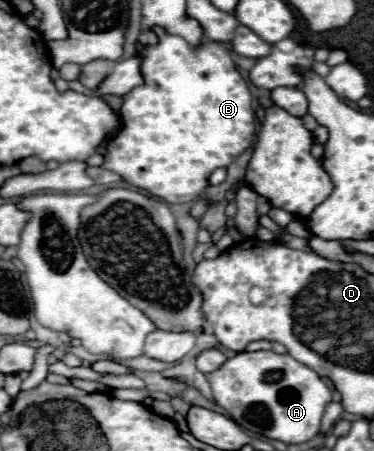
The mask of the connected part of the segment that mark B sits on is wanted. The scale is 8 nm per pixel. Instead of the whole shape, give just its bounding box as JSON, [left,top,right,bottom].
[102,26,254,204]

